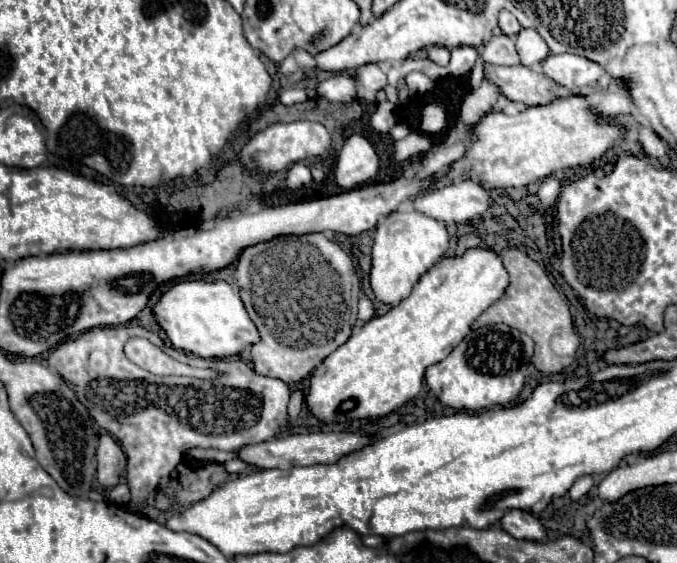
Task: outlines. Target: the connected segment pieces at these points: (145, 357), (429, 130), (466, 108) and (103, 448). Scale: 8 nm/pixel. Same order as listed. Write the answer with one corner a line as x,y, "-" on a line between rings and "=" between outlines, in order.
130,338
124,346
124,354
130,362
134,362
136,366
152,372
152,374
160,374
160,376
194,376
194,378
202,378
202,380
216,380
220,378
220,372
214,368
192,368
188,364
180,364
174,358
170,358
168,354
164,354
158,346
154,346
152,342
148,342
146,338
=
428,104
422,110
422,120
420,120
420,130
426,134
436,134
446,128
446,112
440,104
=
484,76
484,78
482,78
482,84
466,96
466,100
464,100
464,104
462,104
460,118
462,118
466,124
476,124
486,112
490,112
490,110
494,108
498,96
500,96
498,86
496,86
490,78
=
108,434
100,436
98,448
96,448
96,460
98,460
96,480
102,486
116,486
120,480
120,474
126,468
126,456
112,436

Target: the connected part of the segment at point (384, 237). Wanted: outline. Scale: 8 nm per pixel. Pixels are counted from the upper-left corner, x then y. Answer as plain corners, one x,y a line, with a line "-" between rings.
411,201
403,203
396,211
382,218
372,236
374,240
370,286
376,300
392,306
396,306
410,294
418,276
422,276
426,268
430,268
438,258
442,258
450,244
450,236
444,224
416,212

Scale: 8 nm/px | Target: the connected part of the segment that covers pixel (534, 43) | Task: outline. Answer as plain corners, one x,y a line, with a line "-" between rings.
522,28
518,34
516,34
516,52
520,56
520,62
524,66
536,66
540,64
546,56
548,56
548,48
546,48
546,42
542,40
542,36
538,36
536,30
532,28

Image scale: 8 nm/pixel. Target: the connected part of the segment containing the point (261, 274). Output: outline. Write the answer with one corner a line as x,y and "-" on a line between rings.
310,232
302,236
276,236
254,246
246,246
236,260
236,284
246,312
260,332
260,342
250,346
254,372
262,376
274,376
286,384
298,384
308,378
322,360
344,344
352,332
358,312
360,280
350,254
346,254
338,242
328,240
324,232

